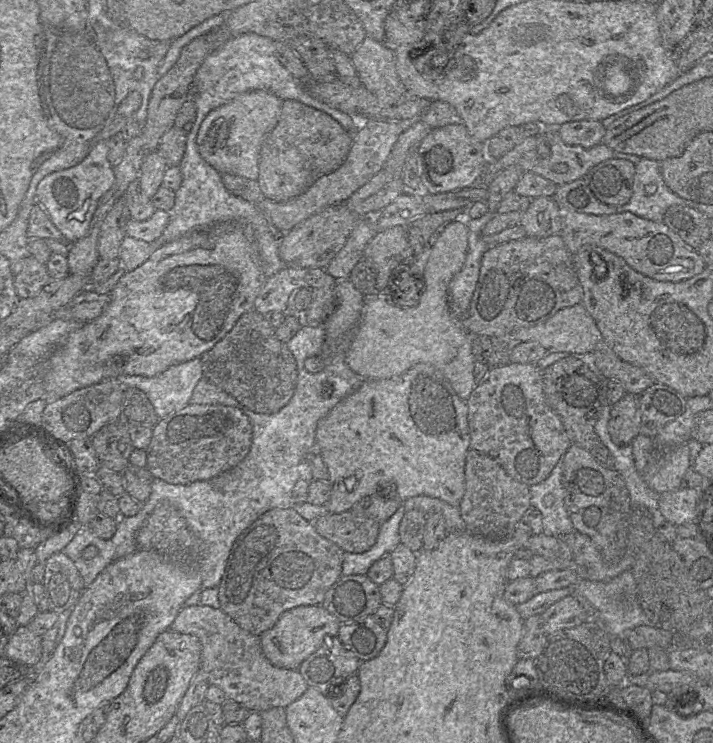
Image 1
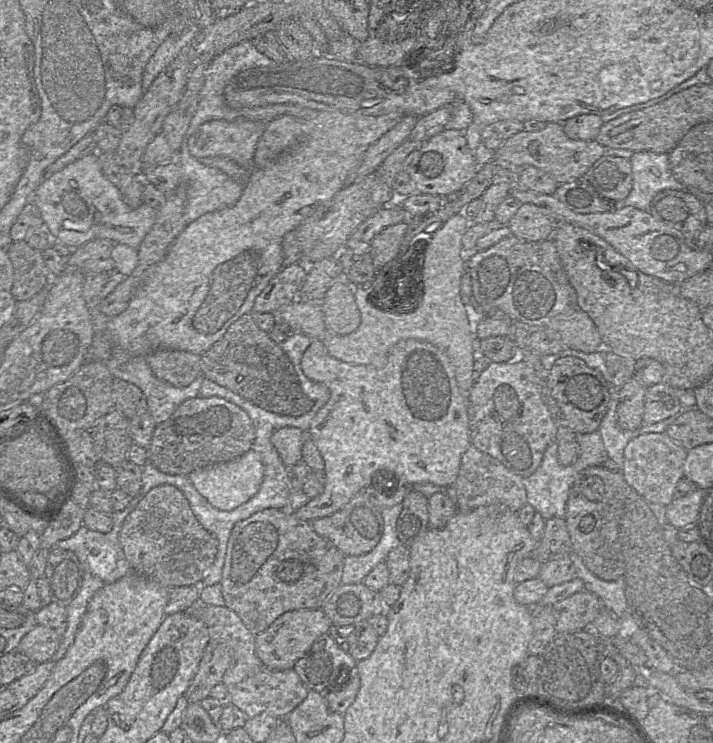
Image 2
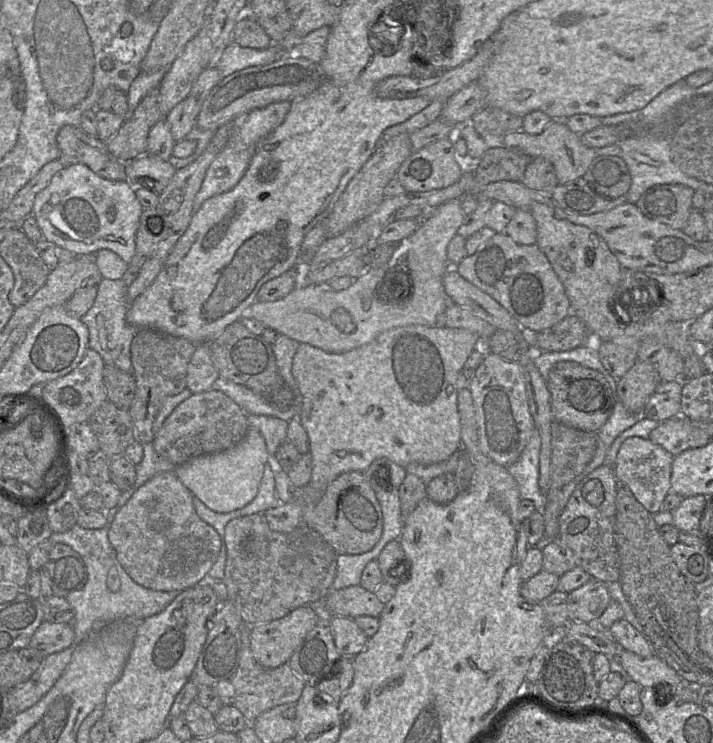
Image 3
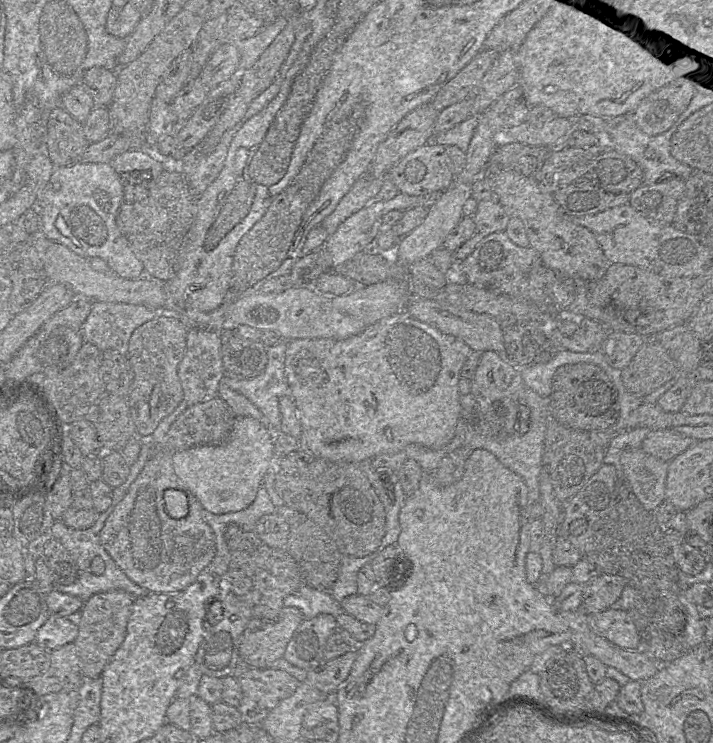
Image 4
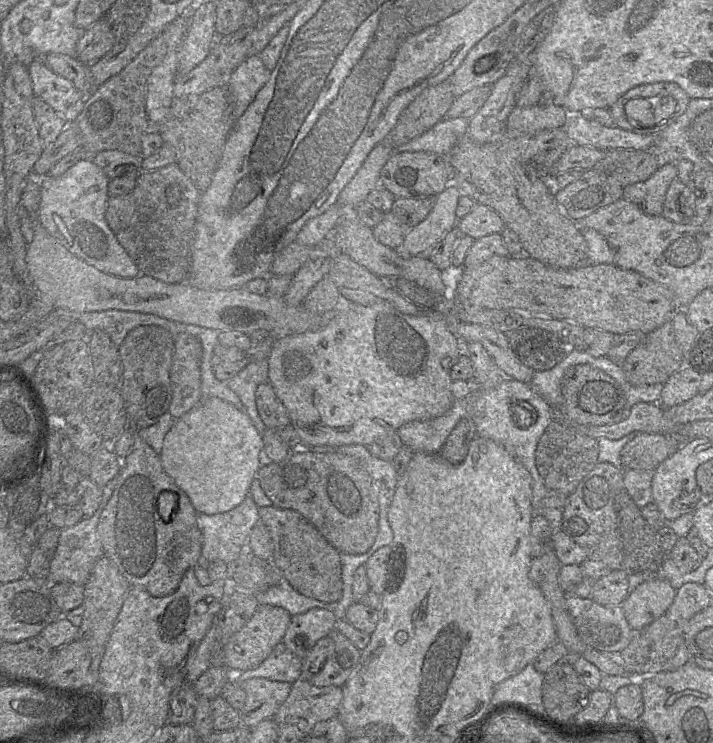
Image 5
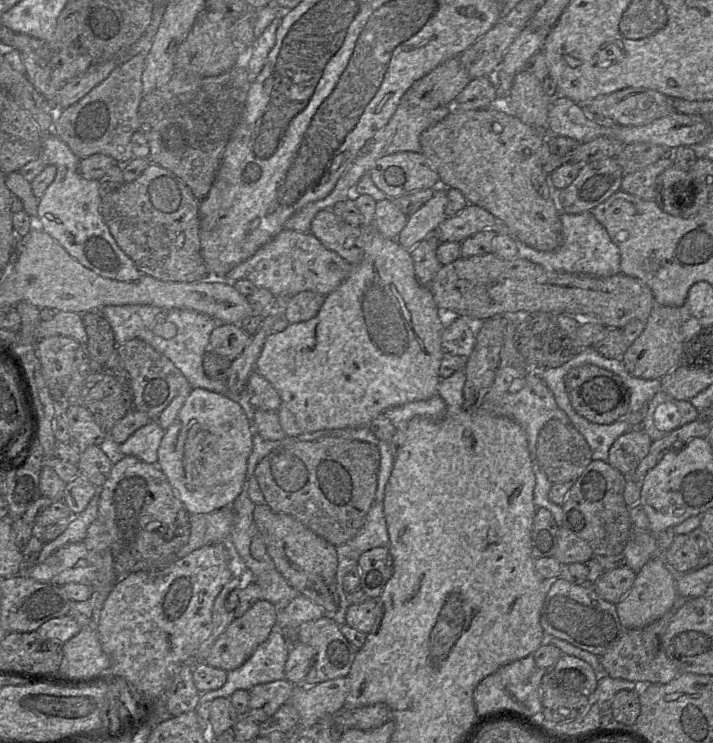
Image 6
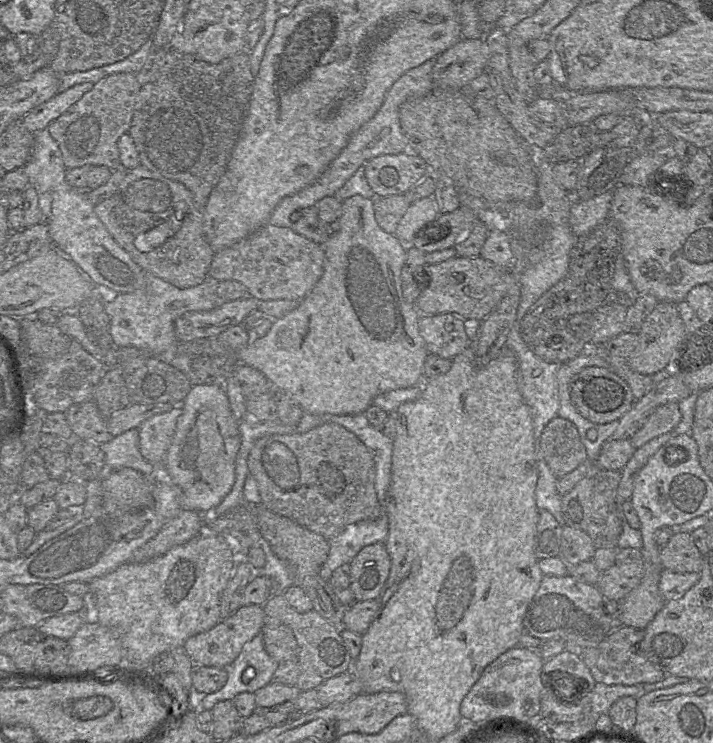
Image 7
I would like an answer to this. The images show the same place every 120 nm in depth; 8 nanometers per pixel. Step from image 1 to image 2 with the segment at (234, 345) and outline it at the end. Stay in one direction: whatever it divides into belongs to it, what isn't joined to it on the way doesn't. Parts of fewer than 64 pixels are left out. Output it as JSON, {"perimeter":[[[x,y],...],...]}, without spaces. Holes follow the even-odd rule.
{"perimeter":[[[252,313],[242,315],[228,328],[219,341],[201,355],[201,374],[204,378],[228,388],[260,408],[279,415],[300,416],[312,407],[312,401],[305,396],[300,387],[290,359],[270,338],[269,333],[255,324]]]}

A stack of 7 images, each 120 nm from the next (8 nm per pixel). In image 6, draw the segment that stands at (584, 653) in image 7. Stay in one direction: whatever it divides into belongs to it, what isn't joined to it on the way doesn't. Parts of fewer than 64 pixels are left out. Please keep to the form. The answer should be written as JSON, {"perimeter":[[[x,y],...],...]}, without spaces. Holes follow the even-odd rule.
{"perimeter":[[[678,596],[673,607],[662,618],[642,629],[626,629],[622,637],[599,656],[604,674],[635,683],[666,684],[678,676],[678,669],[662,649],[662,637],[677,610],[690,598]]]}

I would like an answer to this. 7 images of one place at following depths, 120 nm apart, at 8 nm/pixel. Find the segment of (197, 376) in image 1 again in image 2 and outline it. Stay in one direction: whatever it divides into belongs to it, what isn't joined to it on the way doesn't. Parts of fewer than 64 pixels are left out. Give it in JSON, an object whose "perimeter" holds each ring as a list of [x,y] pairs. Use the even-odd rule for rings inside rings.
{"perimeter":[[[119,347],[112,349],[111,356],[105,362],[105,365],[114,378],[130,382],[141,389],[147,401],[148,412],[155,422],[156,427],[163,421],[166,421],[182,402],[190,398],[199,397],[201,384],[205,379],[204,376],[200,374],[188,386],[182,388],[175,387],[168,382],[159,380],[147,364],[144,356],[136,356]]]}

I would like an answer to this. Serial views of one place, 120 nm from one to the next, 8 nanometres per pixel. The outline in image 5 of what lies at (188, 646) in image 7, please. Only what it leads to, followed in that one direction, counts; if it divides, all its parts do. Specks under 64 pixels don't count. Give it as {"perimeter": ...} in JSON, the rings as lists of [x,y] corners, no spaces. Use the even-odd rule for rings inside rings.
{"perimeter":[[[260,605],[251,619],[224,646],[224,668],[231,673],[242,673],[257,668],[283,641],[292,615],[282,607]]]}

